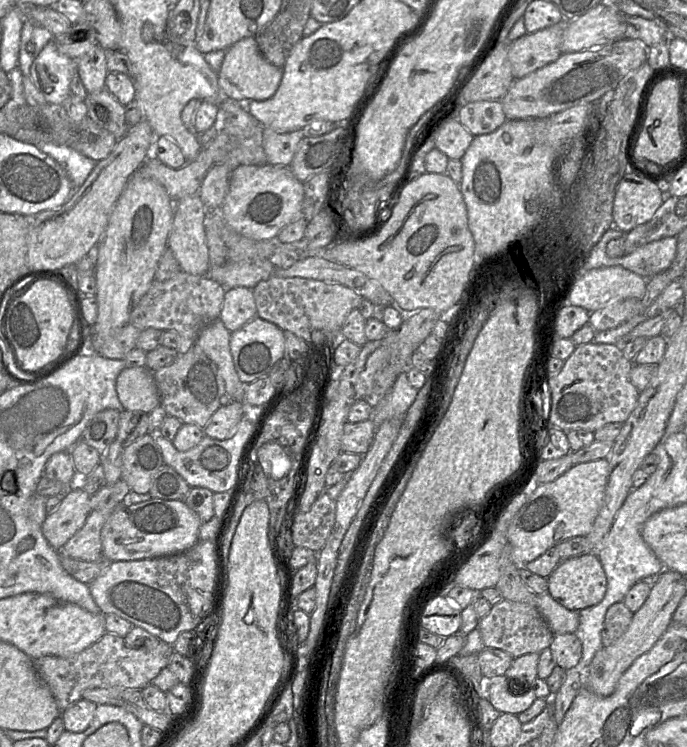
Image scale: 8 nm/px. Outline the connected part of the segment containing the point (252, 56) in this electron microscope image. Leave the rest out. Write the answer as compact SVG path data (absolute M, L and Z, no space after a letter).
M245 37L226 50L217 76L218 85L225 96L241 103L249 103L271 98L280 85L283 69L272 65L262 56L255 37Z

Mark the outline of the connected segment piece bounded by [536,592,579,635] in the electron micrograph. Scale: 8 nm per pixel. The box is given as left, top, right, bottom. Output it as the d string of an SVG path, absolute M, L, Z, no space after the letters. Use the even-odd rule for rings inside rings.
M548 592L538 595L536 608L554 635L574 633L579 625L579 612L565 608Z

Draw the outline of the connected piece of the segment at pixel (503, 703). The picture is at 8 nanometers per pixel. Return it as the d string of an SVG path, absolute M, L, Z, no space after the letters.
M505 675L486 681L485 696L500 713L519 714L528 709L536 696L532 688L523 694L525 686L511 683Z

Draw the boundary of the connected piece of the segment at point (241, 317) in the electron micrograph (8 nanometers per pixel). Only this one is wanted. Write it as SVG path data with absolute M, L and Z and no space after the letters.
M238 286L226 289L219 319L229 332L240 329L257 316L253 289Z

